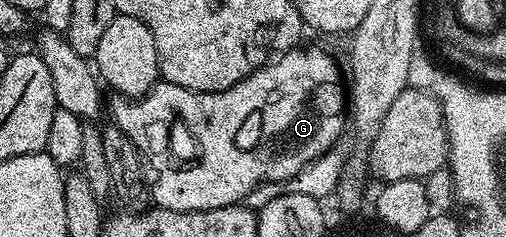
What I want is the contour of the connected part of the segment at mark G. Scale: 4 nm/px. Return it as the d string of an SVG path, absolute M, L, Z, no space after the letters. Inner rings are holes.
M298 46L291 48L287 52L282 52L276 58L270 59L268 64L262 68L256 68L247 78L243 78L239 82L235 82L235 86L231 86L227 90L219 90L218 92L196 92L195 90L187 90L183 86L175 86L171 82L161 80L150 92L140 99L133 98L117 98L114 99L112 123L119 126L119 130L123 130L123 134L127 134L127 138L131 138L131 142L137 147L138 152L150 165L165 164L169 160L169 127L173 124L173 119L178 116L183 123L189 127L191 135L197 139L197 144L201 147L201 157L194 162L190 168L161 168L157 172L157 177L151 180L151 200L156 207L166 208L167 210L179 210L180 212L206 212L207 210L215 210L216 208L226 208L232 204L241 204L245 196L251 190L255 190L258 184L280 185L280 180L285 182L292 181L294 176L302 172L312 160L317 160L324 152L328 152L330 148L338 143L337 139L341 136L341 131L347 128L347 88L341 85L341 72L337 69L337 64L324 52L321 48L305 48L306 46ZM252 116L257 116L257 120L261 125L257 128L257 145L254 148L240 148L237 145L237 135L241 132L241 127L248 122Z

